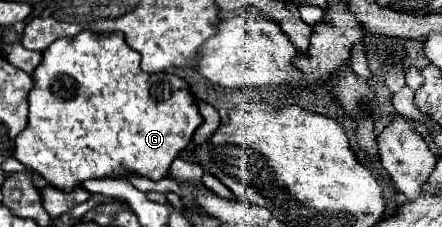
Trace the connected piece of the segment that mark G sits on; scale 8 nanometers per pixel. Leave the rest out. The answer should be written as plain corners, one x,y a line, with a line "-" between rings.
86,30
86,32
80,32
72,38
58,38
54,44
50,44
46,48
46,52
42,52
42,62
32,72
32,78
34,78
34,88
28,94
30,116
28,116
26,128
16,138
16,158
24,166
28,166
30,170
38,172
48,184
52,184
52,186
56,186
64,192
74,190
76,186
80,186
88,178
116,178
116,176
122,176
126,172
136,172
136,174
142,174
150,180
162,180
166,176
168,168
170,168
170,162
192,142
194,130
204,122
204,118
202,118
202,114
196,106
196,96
190,92
188,84
182,78
178,78
174,74
168,74
168,72
158,72
158,74
142,72
140,70
140,54
126,44
122,32
90,34

